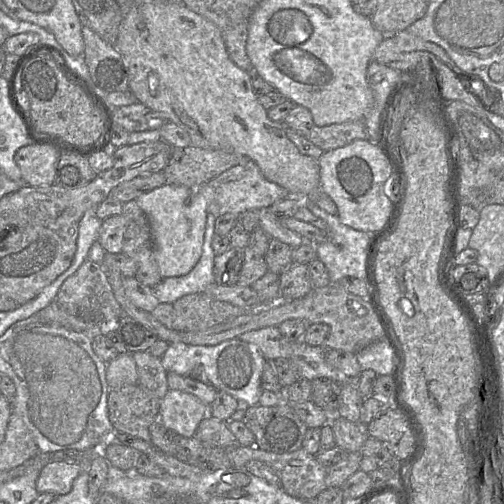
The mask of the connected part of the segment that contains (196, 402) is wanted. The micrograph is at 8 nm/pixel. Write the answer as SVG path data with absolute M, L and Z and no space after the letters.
M169 389L160 400L159 420L181 437L195 437L200 422L208 415L208 407L192 394Z

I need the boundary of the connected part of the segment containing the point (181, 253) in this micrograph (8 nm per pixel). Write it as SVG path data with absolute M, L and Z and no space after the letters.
M165 184L140 195L136 201L150 224L155 259L162 279L190 273L203 251L208 214L204 197L197 189Z

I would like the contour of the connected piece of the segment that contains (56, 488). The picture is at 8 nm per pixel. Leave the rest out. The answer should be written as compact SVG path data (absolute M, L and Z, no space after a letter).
M49 462L41 469L36 481L38 493L67 494L82 469L80 463Z

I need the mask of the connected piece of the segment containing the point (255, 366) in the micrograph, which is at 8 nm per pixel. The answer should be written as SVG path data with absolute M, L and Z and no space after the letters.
M240 338L230 339L214 346L189 345L183 342L169 343L161 360L167 372L209 384L217 391L228 393L245 407L259 404L263 391L261 375L266 359L257 346Z

